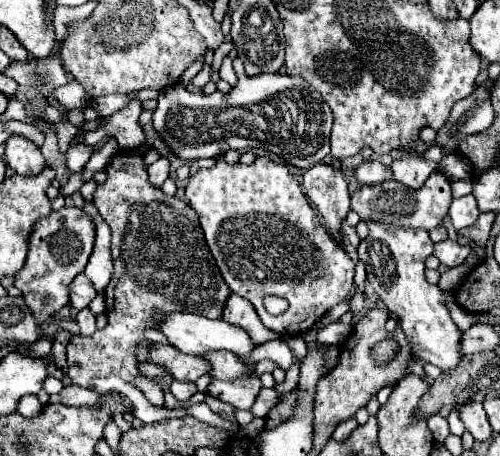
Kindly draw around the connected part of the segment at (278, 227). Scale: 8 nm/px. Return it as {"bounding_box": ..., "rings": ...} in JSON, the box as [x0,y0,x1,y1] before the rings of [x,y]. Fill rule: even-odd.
{"bounding_box":[186,155,354,335],"rings":[[[222,155],[214,159],[216,165],[212,169],[198,169],[198,173],[190,177],[186,185],[186,201],[200,219],[200,227],[216,259],[216,265],[220,267],[220,273],[232,293],[246,297],[254,305],[264,327],[280,335],[302,335],[304,331],[312,329],[326,311],[346,299],[352,289],[354,261],[334,239],[330,239],[316,211],[302,193],[300,183],[286,165],[272,163],[266,157],[258,157],[250,165],[230,165]],[[268,295],[286,299],[288,309],[282,315],[270,315],[264,309],[264,297]]]}

